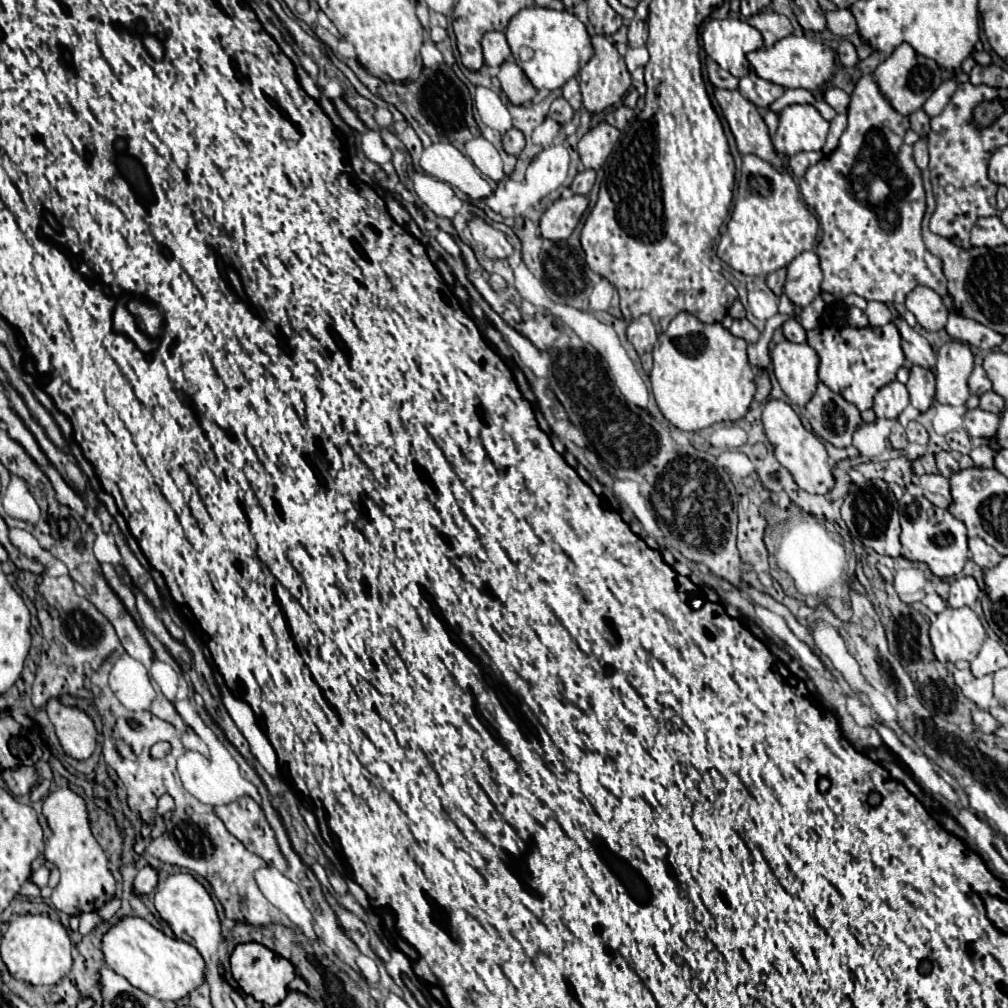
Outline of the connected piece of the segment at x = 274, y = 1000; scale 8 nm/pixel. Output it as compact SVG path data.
M258 942L238 944L234 948L234 952L230 954L230 972L232 972L234 980L238 982L240 990L244 994L254 996L262 1004L278 1004L278 1002L282 1002L286 992L288 992L288 984L296 976L294 966L288 960L278 958L276 954L272 954L272 950L268 950L266 946L262 946Z

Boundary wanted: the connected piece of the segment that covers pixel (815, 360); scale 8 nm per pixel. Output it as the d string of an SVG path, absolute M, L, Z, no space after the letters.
M782 342L772 350L774 374L790 398L798 406L806 406L818 384L820 358L808 344Z

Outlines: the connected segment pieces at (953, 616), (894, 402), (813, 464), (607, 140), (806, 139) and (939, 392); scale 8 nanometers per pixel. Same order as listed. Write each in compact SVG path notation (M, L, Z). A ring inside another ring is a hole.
M968 606L946 608L930 624L930 640L940 662L972 662L984 644L986 630Z
M898 380L886 384L884 388L878 390L876 398L874 398L874 412L878 418L888 418L894 420L898 418L898 414L910 404L908 400L908 390L904 384L900 384Z
M768 400L764 406L762 422L764 422L764 430L766 430L768 440L772 444L776 444L776 460L792 474L794 482L802 490L806 490L810 494L826 494L834 488L832 464L830 464L830 458L828 458L824 444L802 426L798 414L786 402Z
M600 122L598 126L590 128L578 142L578 154L584 168L598 170L619 139L620 131L608 122Z
M794 104L780 112L780 126L774 134L774 146L788 158L798 152L822 150L828 136L828 122L810 104Z
M950 340L938 350L936 362L936 400L950 406L964 406L970 388L968 376L972 372L974 354L968 344Z

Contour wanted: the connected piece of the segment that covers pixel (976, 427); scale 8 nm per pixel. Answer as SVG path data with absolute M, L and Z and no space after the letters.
M968 408L964 412L964 428L970 438L994 438L998 430L998 416L980 408Z

